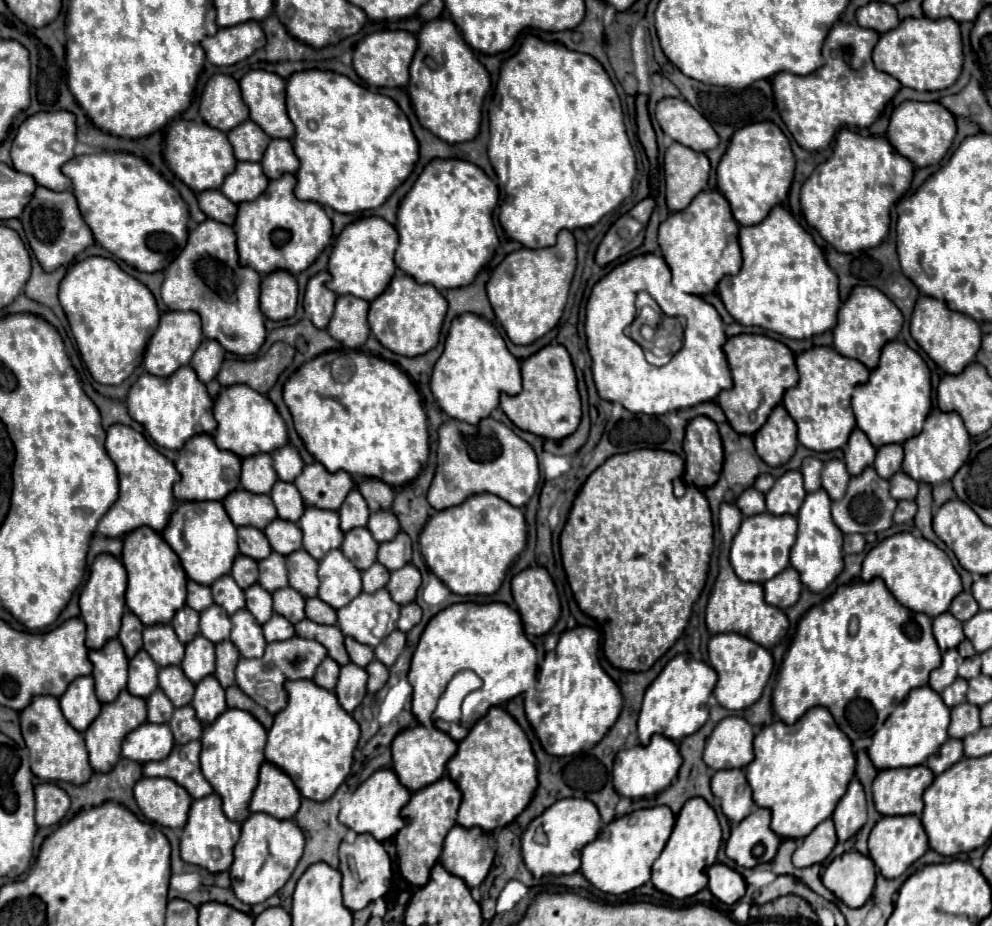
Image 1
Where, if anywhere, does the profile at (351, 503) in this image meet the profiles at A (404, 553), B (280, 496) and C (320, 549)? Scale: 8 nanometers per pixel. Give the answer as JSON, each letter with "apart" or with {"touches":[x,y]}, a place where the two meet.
{"A":"apart","B":"apart","C":{"touches":[339,522]}}

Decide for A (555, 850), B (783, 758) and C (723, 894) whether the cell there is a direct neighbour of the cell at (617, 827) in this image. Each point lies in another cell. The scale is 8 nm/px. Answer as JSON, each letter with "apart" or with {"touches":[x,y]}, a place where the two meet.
{"A":{"touches":[587,844]},"B":"apart","C":"apart"}

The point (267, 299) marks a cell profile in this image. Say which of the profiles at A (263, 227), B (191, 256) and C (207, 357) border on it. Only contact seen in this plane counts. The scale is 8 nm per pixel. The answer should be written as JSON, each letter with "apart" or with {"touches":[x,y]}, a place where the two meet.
{"A":{"touches":[279,269]},"B":{"touches":[259,299]},"C":"apart"}

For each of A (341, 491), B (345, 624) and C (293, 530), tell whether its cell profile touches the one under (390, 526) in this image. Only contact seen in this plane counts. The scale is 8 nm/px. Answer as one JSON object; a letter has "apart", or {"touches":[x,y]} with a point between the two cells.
{"A":"apart","B":"apart","C":"apart"}

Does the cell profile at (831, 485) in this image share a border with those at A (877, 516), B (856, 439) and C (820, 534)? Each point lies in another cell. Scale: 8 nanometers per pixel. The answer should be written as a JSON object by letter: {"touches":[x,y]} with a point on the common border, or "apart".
{"A":{"touches":[844,490]},"B":{"touches":[847,468]},"C":{"touches":[827,493]}}

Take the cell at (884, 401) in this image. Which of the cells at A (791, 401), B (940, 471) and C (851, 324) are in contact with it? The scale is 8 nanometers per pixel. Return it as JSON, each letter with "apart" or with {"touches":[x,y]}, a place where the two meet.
{"A":{"touches":[853,394]},"B":{"touches":[918,432]},"C":{"touches":[881,351]}}

